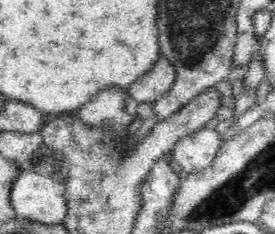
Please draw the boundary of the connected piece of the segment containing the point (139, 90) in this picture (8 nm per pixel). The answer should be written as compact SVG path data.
M162 55L158 59L159 61L157 61L152 71L145 73L127 89L129 96L138 103L153 103L165 92L168 92L173 87L175 79L177 79L177 72L175 72L169 59Z

